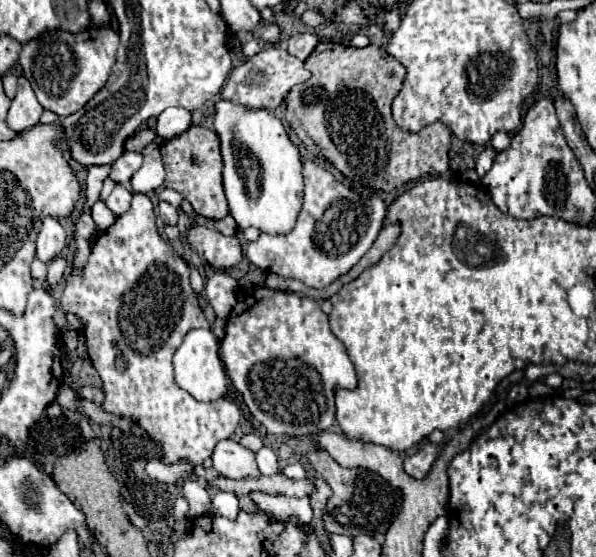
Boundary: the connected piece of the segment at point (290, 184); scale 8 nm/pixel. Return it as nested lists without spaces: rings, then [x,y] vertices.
[[[228,100],[216,102],[214,130],[220,136],[220,148],[224,158],[224,190],[238,228],[246,230],[250,226],[266,234],[288,234],[302,208],[302,160],[298,148],[290,142],[282,122],[268,110],[248,110],[244,106],[232,104]]]

